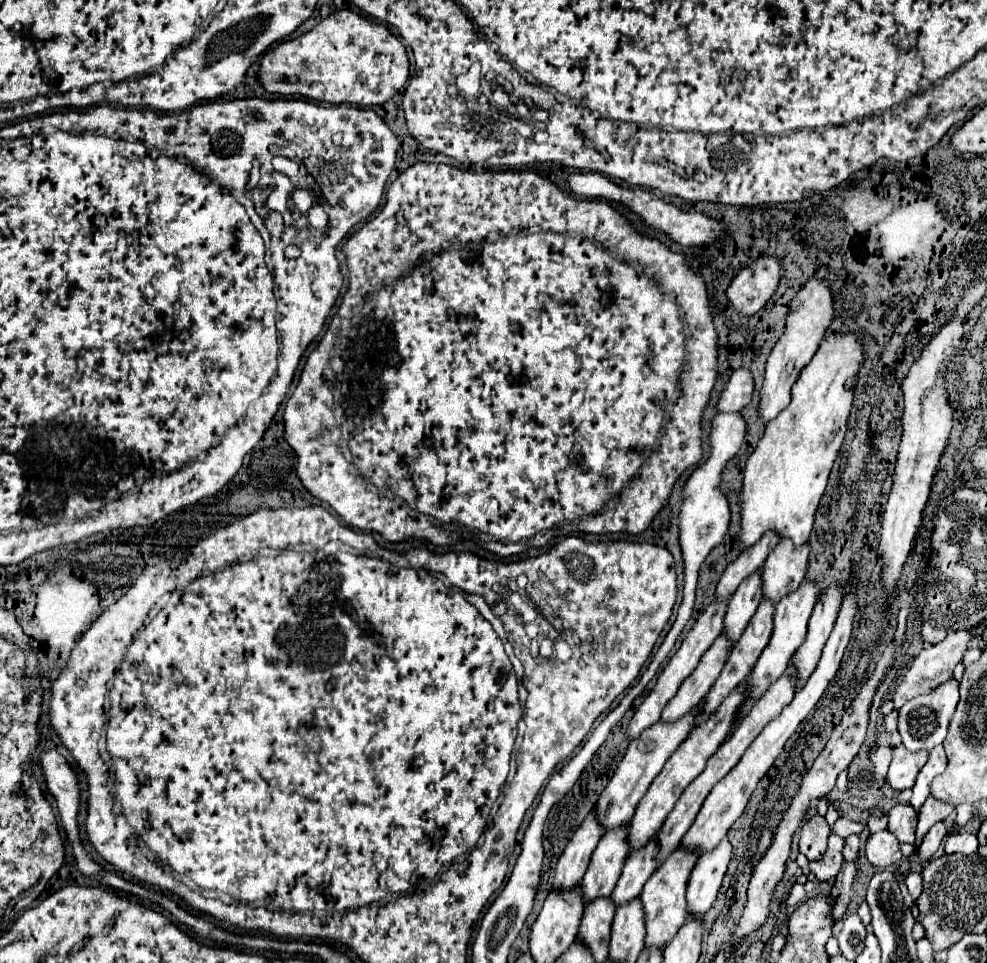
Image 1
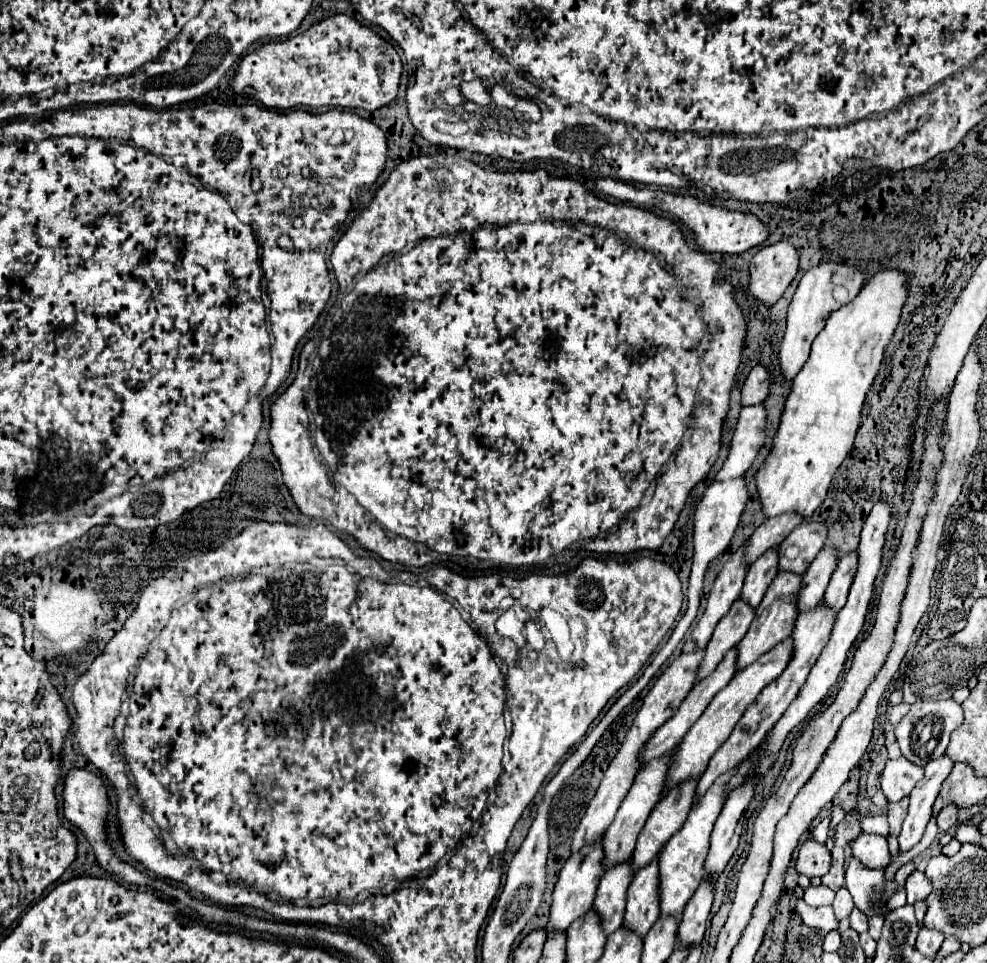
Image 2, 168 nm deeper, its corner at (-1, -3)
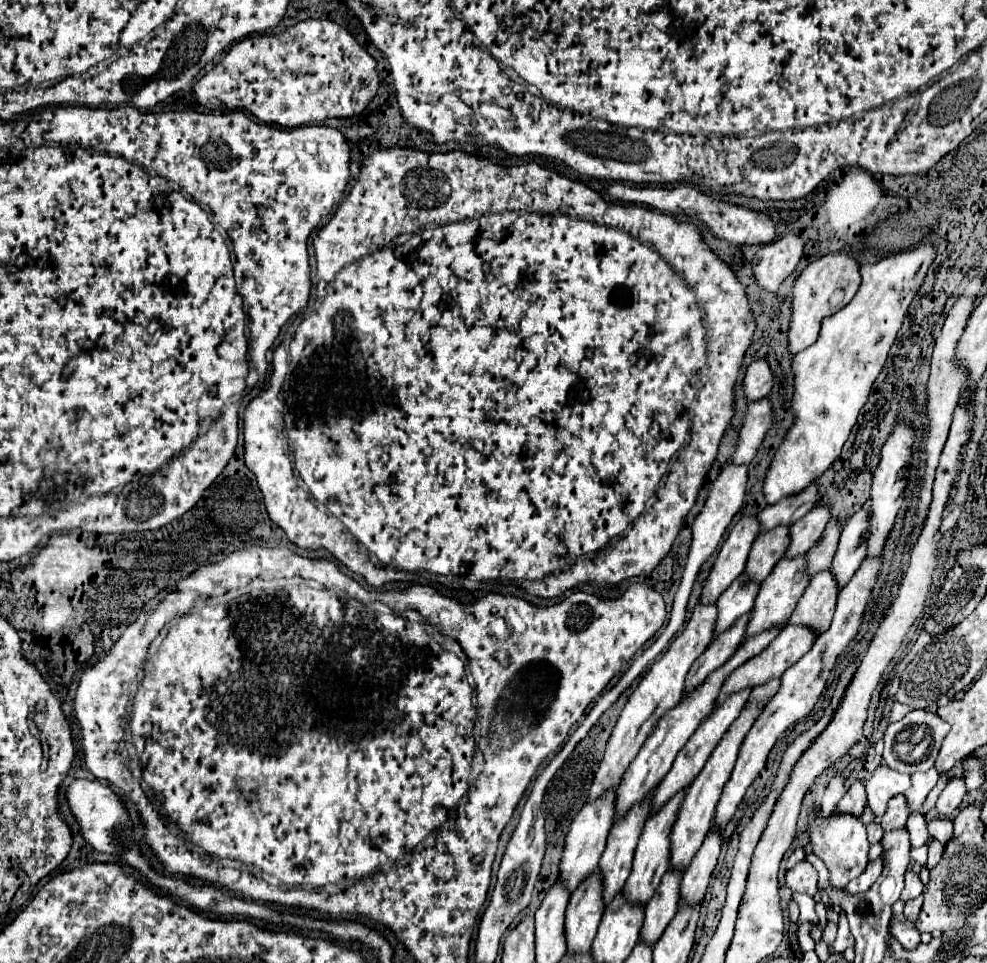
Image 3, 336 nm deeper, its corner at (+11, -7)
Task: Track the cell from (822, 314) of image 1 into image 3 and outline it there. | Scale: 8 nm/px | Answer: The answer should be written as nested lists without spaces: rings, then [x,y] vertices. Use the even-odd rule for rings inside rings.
[[[828,253],[814,263],[810,263],[800,277],[794,283],[794,299],[792,299],[792,321],[788,331],[788,343],[790,351],[798,353],[812,343],[816,343],[820,335],[820,325],[826,315],[834,315],[844,305],[850,303],[850,299],[856,295],[860,287],[860,265],[854,257],[846,253]]]

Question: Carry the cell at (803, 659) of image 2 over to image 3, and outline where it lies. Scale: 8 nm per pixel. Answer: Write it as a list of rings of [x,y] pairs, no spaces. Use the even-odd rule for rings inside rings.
[[[830,569],[814,573],[796,611],[790,617],[790,623],[812,625],[812,629],[818,633],[824,633],[832,621],[838,593],[840,589]]]

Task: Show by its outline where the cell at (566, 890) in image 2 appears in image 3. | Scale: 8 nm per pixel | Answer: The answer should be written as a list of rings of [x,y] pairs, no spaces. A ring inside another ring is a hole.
[[[606,789],[598,799],[594,799],[592,803],[586,803],[578,815],[572,819],[570,823],[570,831],[566,835],[566,845],[564,845],[564,853],[562,853],[562,863],[560,863],[560,877],[562,883],[574,891],[584,875],[590,875],[590,871],[594,871],[598,867],[600,855],[606,847],[606,839],[608,833],[614,825],[616,819],[616,789]]]

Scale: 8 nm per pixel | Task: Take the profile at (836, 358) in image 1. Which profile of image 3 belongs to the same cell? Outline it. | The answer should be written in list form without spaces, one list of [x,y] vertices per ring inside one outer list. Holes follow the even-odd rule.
[[[926,243],[902,253],[888,255],[878,263],[860,267],[862,285],[854,299],[830,315],[822,323],[818,341],[796,353],[794,369],[794,401],[796,415],[784,443],[778,447],[776,457],[766,473],[764,497],[768,505],[782,497],[800,493],[814,479],[818,479],[832,461],[840,455],[856,417],[868,401],[870,389],[880,375],[896,333],[902,327],[904,315],[924,283],[928,267],[936,259],[936,245]]]

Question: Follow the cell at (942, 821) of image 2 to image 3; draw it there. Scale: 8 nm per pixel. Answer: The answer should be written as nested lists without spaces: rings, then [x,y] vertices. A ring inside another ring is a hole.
[[[962,777],[952,779],[952,783],[946,785],[946,789],[940,793],[936,801],[936,811],[944,817],[950,817],[950,813],[956,811],[956,807],[962,805],[962,799],[966,795],[966,783]]]

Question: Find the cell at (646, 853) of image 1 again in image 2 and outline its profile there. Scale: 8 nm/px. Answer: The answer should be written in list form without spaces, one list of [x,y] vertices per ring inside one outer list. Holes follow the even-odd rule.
[[[696,779],[682,783],[680,787],[674,787],[668,791],[666,797],[658,801],[658,805],[652,809],[644,829],[638,835],[636,849],[630,859],[632,871],[640,871],[648,863],[656,859],[656,855],[662,851],[664,843],[680,831],[684,825],[690,807],[692,807],[692,791],[696,789]]]

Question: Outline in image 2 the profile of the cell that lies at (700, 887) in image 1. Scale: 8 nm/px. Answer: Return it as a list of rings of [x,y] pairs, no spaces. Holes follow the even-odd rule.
[[[750,781],[748,785],[738,787],[736,793],[732,791],[732,797],[726,799],[722,813],[718,815],[718,819],[714,823],[714,831],[712,831],[712,839],[710,839],[710,851],[708,851],[708,857],[704,863],[706,877],[712,883],[718,881],[720,873],[726,869],[734,851],[738,849],[740,835],[742,835],[744,811],[748,809],[748,803],[754,795],[754,787],[756,787],[756,781]]]

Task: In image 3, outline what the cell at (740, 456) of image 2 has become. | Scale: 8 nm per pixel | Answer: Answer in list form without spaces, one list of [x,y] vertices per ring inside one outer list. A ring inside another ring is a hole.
[[[768,397],[748,405],[748,413],[744,417],[744,425],[732,459],[734,463],[750,463],[754,459],[768,429],[772,427],[772,417],[772,403]]]

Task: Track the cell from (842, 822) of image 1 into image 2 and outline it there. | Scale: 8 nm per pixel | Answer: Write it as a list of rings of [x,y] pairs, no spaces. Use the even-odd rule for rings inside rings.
[[[872,815],[872,817],[862,817],[860,821],[862,825],[862,833],[880,833],[880,835],[888,835],[888,821],[886,815]]]

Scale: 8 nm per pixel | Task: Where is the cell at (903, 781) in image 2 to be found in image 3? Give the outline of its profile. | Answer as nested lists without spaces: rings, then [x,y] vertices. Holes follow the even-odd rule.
[[[880,765],[866,783],[868,783],[866,787],[868,807],[876,817],[882,817],[886,813],[888,801],[910,787],[910,775],[902,775],[890,767]]]

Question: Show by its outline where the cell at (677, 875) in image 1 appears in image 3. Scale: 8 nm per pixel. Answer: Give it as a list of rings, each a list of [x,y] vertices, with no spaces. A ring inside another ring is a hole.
[[[780,677],[776,679],[770,679],[766,681],[764,685],[758,685],[756,689],[752,689],[750,693],[750,699],[748,699],[748,707],[742,709],[740,717],[736,719],[736,723],[732,723],[732,727],[728,727],[728,731],[722,735],[720,743],[716,745],[716,749],[712,751],[712,755],[708,757],[708,763],[704,765],[704,769],[700,771],[700,775],[692,781],[690,789],[686,791],[686,799],[680,807],[680,813],[678,813],[678,819],[672,827],[672,857],[670,857],[670,867],[676,867],[676,869],[686,869],[688,863],[692,861],[692,855],[696,855],[696,851],[700,849],[700,843],[704,841],[704,835],[708,833],[708,827],[712,827],[714,823],[714,817],[716,817],[716,803],[722,795],[722,789],[726,785],[726,781],[730,779],[732,775],[732,769],[734,769],[734,763],[736,763],[736,757],[738,757],[738,751],[740,751],[740,745],[744,741],[744,737],[748,735],[750,727],[754,725],[754,721],[760,717],[762,709],[766,707],[766,703],[776,695],[776,691],[780,689]]]

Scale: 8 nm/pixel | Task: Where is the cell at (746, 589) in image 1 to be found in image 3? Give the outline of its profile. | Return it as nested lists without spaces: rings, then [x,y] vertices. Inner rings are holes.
[[[774,527],[772,531],[762,531],[750,549],[750,559],[744,569],[748,577],[762,583],[766,575],[774,569],[778,559],[784,557],[788,543],[790,543],[788,527]]]

